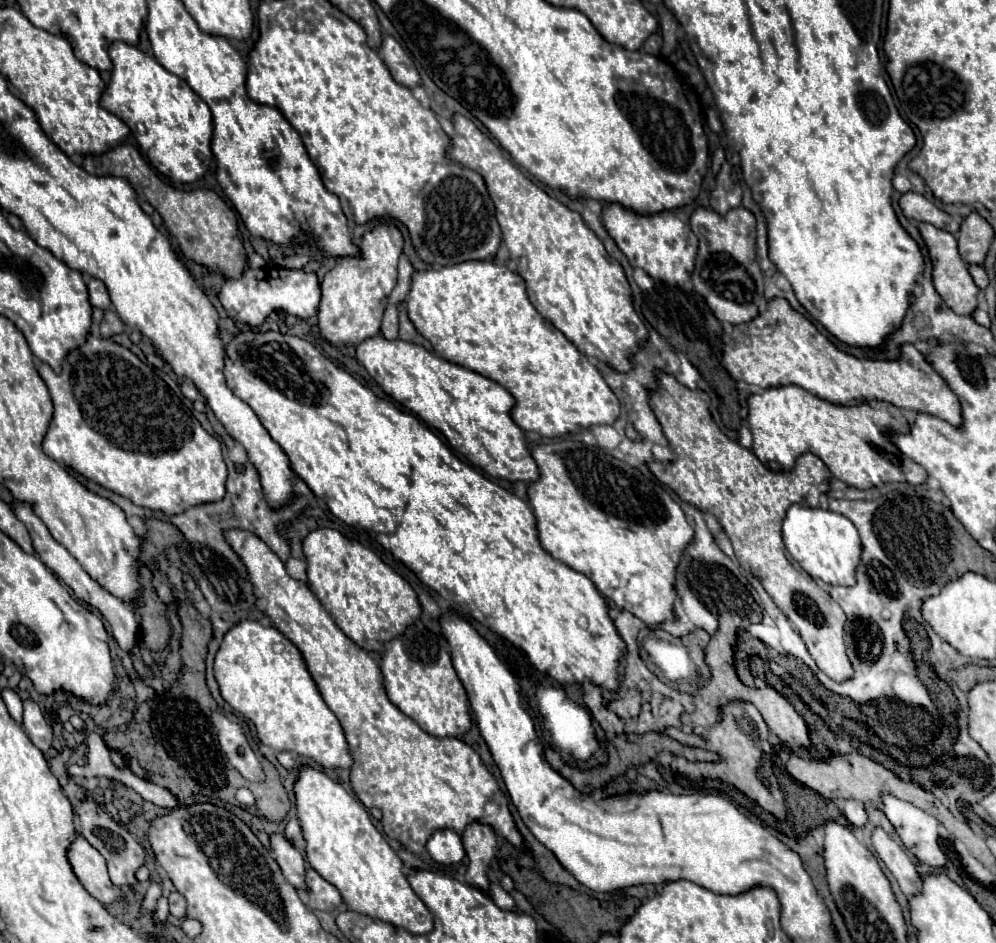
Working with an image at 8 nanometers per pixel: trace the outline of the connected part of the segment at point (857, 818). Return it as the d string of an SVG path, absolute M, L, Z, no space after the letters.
M844 800L844 810L842 814L846 816L846 820L850 824L856 824L856 826L864 826L866 824L866 812L864 812L864 806L862 802L858 800Z

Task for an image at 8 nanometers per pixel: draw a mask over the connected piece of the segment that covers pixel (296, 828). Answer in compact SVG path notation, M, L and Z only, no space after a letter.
M290 818L286 822L286 828L284 828L284 836L298 848L298 850L304 850L304 838L302 838L302 832L300 832L300 824L296 818Z

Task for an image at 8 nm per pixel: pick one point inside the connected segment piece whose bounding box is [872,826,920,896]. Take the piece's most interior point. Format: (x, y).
(897, 861)

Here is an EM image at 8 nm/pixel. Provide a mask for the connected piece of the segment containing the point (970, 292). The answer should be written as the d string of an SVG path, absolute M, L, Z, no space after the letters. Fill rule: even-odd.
M924 222L918 224L918 230L920 230L920 236L926 242L926 248L928 248L928 254L930 254L930 260L932 260L932 282L934 282L936 292L942 296L942 300L956 314L960 314L960 316L972 314L972 310L976 308L976 292L978 292L978 288L976 288L976 284L972 282L972 278L968 274L968 264L958 254L956 238L950 232L938 230L936 226L924 224Z

